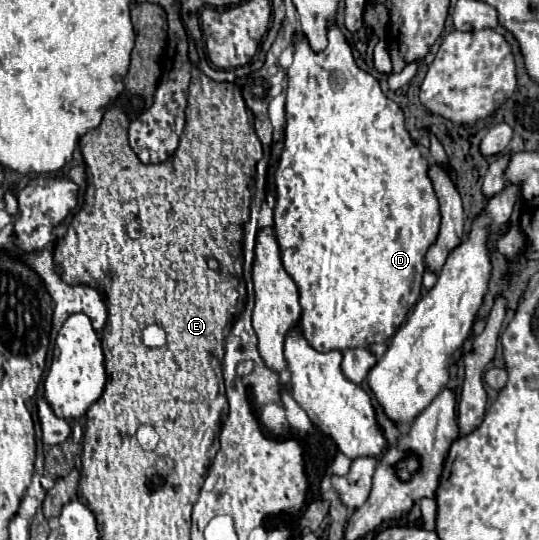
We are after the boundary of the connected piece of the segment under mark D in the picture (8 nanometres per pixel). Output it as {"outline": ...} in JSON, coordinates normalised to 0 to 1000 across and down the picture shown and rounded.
{"outline":[[[610,44],[610,85],[596,100],[581,100],[573,81],[566,74],[555,78],[544,119],[536,122],[536,167],[532,167],[532,222],[529,222],[529,274],[518,293],[518,311],[510,319],[510,352],[514,352],[514,378],[510,378],[510,437],[521,463],[521,481],[532,500],[532,507],[547,519],[555,533],[555,563],[558,563],[558,611],[570,626],[573,641],[592,652],[614,652],[614,648],[647,648],[647,644],[685,644],[696,633],[718,633],[733,611],[751,593],[755,578],[766,570],[766,563],[781,548],[781,511],[788,504],[788,467],[807,448],[814,430],[814,374],[803,356],[800,333],[792,326],[796,300],[781,289],[781,281],[770,274],[759,244],[751,241],[751,219],[744,200],[722,185],[707,163],[703,152],[662,126],[651,85],[644,81],[636,59]]]}

